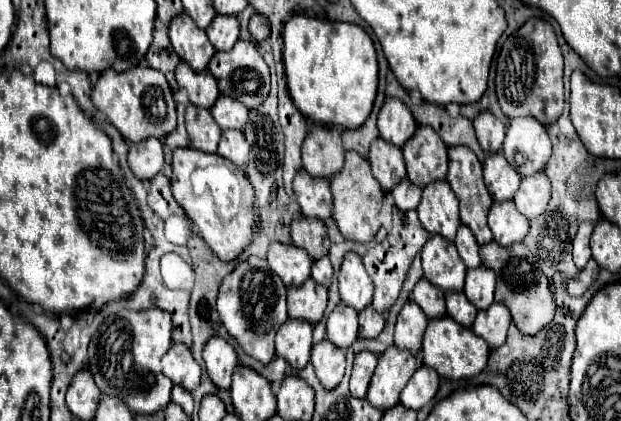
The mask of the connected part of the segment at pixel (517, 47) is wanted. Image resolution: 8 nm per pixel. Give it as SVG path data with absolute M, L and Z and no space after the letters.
M529 18L511 34L497 58L497 98L509 118L533 116L543 126L557 120L563 110L563 56L553 26L543 18Z

